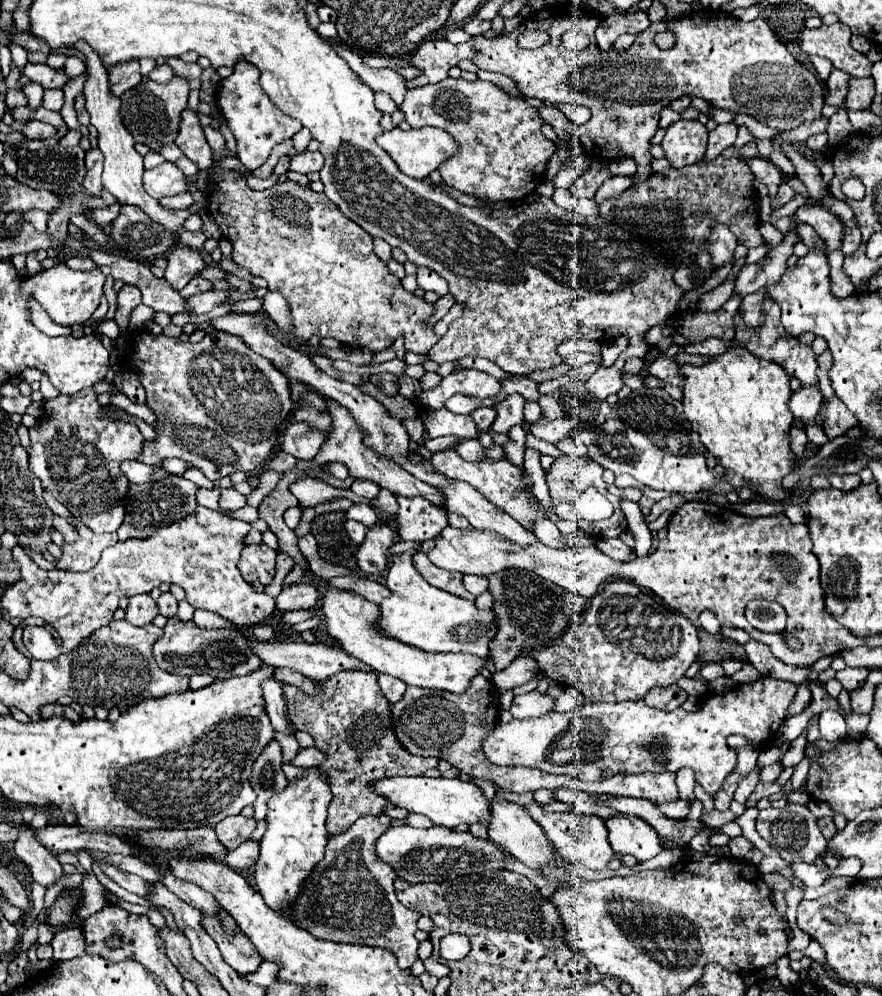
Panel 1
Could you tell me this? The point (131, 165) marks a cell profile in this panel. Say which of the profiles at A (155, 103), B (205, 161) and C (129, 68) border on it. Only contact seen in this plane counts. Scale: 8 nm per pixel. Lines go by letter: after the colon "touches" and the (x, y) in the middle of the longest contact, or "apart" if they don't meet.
A: touches (124, 123)
B: apart
C: touches (108, 85)

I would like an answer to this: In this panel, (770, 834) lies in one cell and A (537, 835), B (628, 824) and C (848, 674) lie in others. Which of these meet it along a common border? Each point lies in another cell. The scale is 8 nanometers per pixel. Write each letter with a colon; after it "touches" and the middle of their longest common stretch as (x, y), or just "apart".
A: apart
B: apart
C: apart

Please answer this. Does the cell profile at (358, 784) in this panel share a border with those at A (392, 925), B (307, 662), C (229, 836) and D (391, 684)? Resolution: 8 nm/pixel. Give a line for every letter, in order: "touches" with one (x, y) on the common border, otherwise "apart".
A: touches (354, 822)
B: touches (348, 670)
C: apart
D: touches (382, 691)

